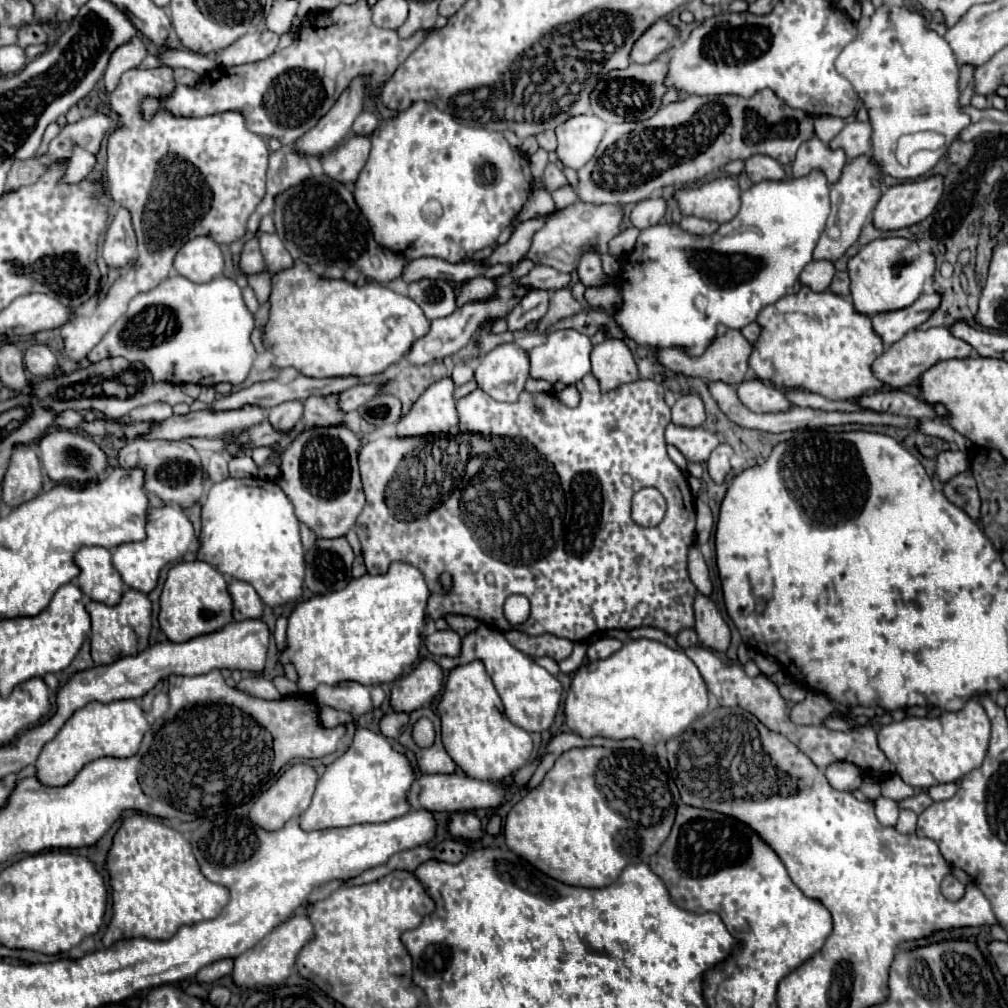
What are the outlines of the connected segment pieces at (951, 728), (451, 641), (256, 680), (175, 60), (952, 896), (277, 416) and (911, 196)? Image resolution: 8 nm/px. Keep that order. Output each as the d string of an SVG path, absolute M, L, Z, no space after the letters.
M969 701L957 713L941 713L935 718L906 717L899 723L883 725L877 733L877 741L879 749L883 749L907 785L929 789L935 783L959 781L983 763L989 747L989 719L979 703Z
M443 629L443 631L435 631L431 635L423 635L423 643L429 649L431 655L435 657L457 657L461 651L461 637L451 631L451 629Z
M247 677L237 683L239 691L245 691L253 697L263 697L267 701L281 701L283 695L275 689L275 685L265 677Z
M170 47L164 48L164 52L161 51L161 56L159 54L158 57L169 67L191 69L199 75L209 73L211 69L217 67L217 61L213 57L199 55L199 53L193 53L193 51L179 51L179 49Z
M947 875L941 883L941 893L949 899L949 901L957 901L963 897L965 893L965 885L961 881L957 881L953 875Z
M287 401L283 405L277 405L269 411L269 423L279 433L289 433L303 415L303 403L301 401Z
M933 175L933 177L927 177L927 179L917 179L917 181L907 181L907 183L893 185L877 201L875 213L873 213L873 225L877 229L885 229L885 231L915 225L915 223L927 219L933 213L933 209L937 207L941 195L943 195L943 177L941 175Z

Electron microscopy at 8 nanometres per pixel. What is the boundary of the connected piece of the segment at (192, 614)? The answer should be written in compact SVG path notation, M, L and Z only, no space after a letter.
M185 561L173 565L167 573L159 605L159 627L173 643L183 643L191 637L219 631L231 623L233 603L227 593L227 579L213 565L203 561Z

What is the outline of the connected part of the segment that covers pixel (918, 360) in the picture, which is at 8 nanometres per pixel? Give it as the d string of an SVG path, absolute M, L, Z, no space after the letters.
M933 327L933 329L925 329L925 331L923 329L913 329L903 339L899 339L891 347L887 347L887 351L873 361L871 371L887 387L901 389L905 385L911 385L923 371L927 371L937 361L955 359L955 357L961 359L961 357L969 357L969 355L971 355L971 347L965 341L953 337L947 327Z

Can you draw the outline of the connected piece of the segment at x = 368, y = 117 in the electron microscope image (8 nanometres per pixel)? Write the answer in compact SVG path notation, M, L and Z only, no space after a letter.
M363 111L357 119L355 119L355 123L353 123L353 133L357 133L357 135L371 135L375 129L377 129L377 117L373 115L373 113L367 113L367 111Z

